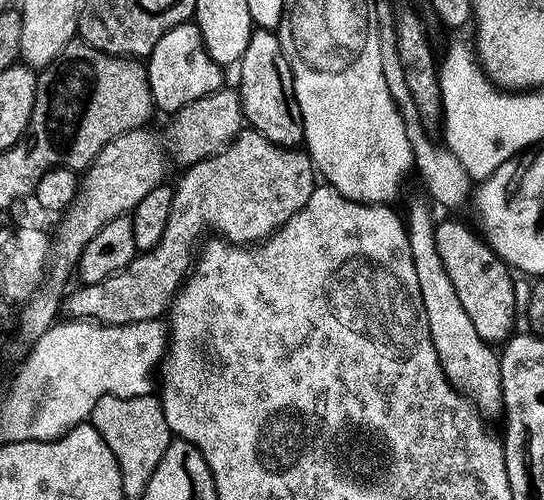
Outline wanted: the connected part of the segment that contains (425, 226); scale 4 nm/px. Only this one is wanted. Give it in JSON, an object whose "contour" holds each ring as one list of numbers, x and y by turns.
{"contour":[[416,203,408,211,406,226,409,249,414,261,414,273,416,274,415,286,417,288,420,287,418,299,422,304,422,311,424,307,424,319,428,322,428,332,426,332,426,335,432,344,433,351,436,352,436,359,440,362,444,376,448,378,449,383,461,395,476,404,476,410,481,415,485,417,491,417,491,415,499,416,503,410,503,397,500,389,500,357,495,350,492,352,488,348,489,340,485,336,480,335,478,329,474,329,474,321,470,321,466,309,462,309,462,301,458,301,458,297,454,293,454,287,446,273,446,269,442,265,440,254,436,248,434,218,432,219,431,213,422,204]]}

